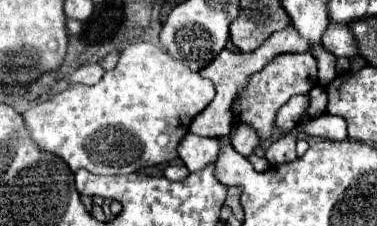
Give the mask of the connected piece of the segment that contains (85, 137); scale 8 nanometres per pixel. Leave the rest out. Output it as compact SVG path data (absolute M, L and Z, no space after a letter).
M132 43L128 47L122 49L120 53L120 61L116 65L116 69L104 73L104 77L100 79L100 83L88 87L88 85L74 85L74 87L68 87L66 91L54 95L52 99L44 101L44 103L38 103L38 105L32 105L24 115L24 123L28 125L30 133L32 133L32 139L36 141L36 145L40 145L40 149L44 151L50 151L50 153L56 153L58 157L62 157L72 171L78 171L78 169L88 169L90 173L94 175L120 175L120 173L136 173L144 167L152 167L152 165L160 165L160 163L166 163L166 161L172 161L178 157L178 143L182 141L182 137L190 131L190 123L192 119L214 99L214 83L210 79L204 79L200 73L188 69L182 61L176 61L174 57L170 57L164 49L152 45L152 43Z

